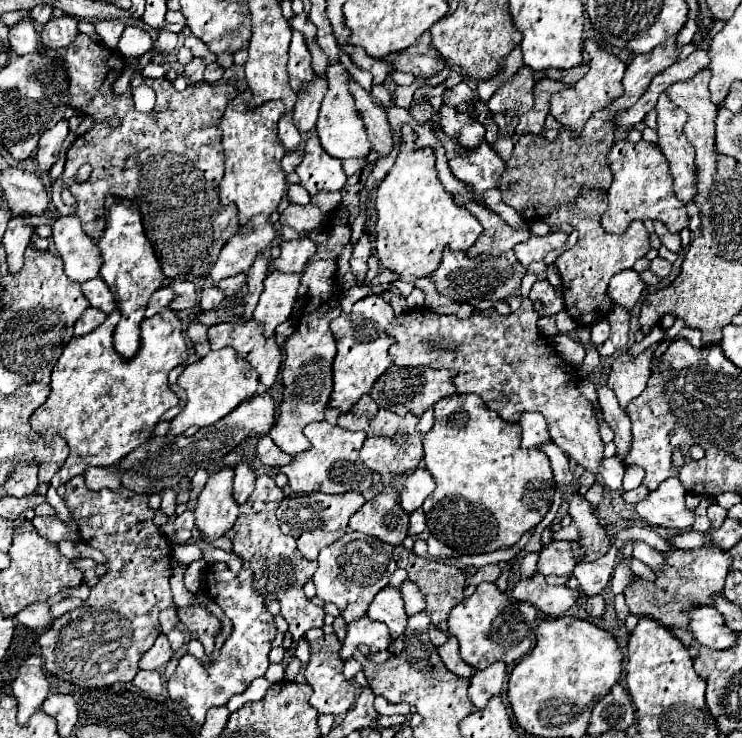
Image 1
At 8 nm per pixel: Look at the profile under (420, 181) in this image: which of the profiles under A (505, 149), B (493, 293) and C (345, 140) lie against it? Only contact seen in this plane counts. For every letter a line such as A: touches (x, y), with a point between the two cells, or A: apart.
A: apart
B: touches (442, 256)
C: apart

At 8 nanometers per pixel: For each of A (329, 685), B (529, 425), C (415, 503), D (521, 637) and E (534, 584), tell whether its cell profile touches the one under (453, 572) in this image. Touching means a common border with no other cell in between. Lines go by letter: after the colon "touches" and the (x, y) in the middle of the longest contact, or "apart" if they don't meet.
A: apart
B: apart
C: apart
D: touches (450, 613)
E: apart

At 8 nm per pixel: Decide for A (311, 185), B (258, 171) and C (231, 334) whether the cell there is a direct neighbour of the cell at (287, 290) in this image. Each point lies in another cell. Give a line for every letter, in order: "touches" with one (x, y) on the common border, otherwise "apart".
A: apart
B: apart
C: touches (260, 330)

